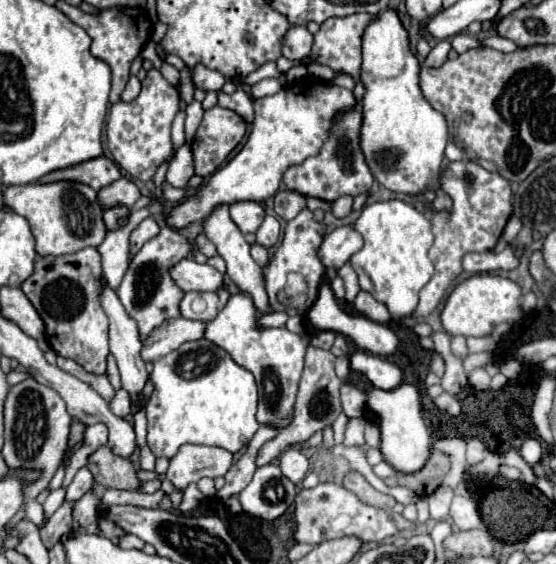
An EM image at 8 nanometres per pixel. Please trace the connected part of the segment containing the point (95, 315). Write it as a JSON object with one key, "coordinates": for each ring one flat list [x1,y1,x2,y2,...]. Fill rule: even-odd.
{"coordinates":[[89,247,69,257,39,257,35,261,33,275,23,281,21,291,43,319,45,339,53,351,61,357,73,359,89,373,105,375,109,355,109,321,99,303,99,295,103,291,101,279,101,255,97,249]]}

